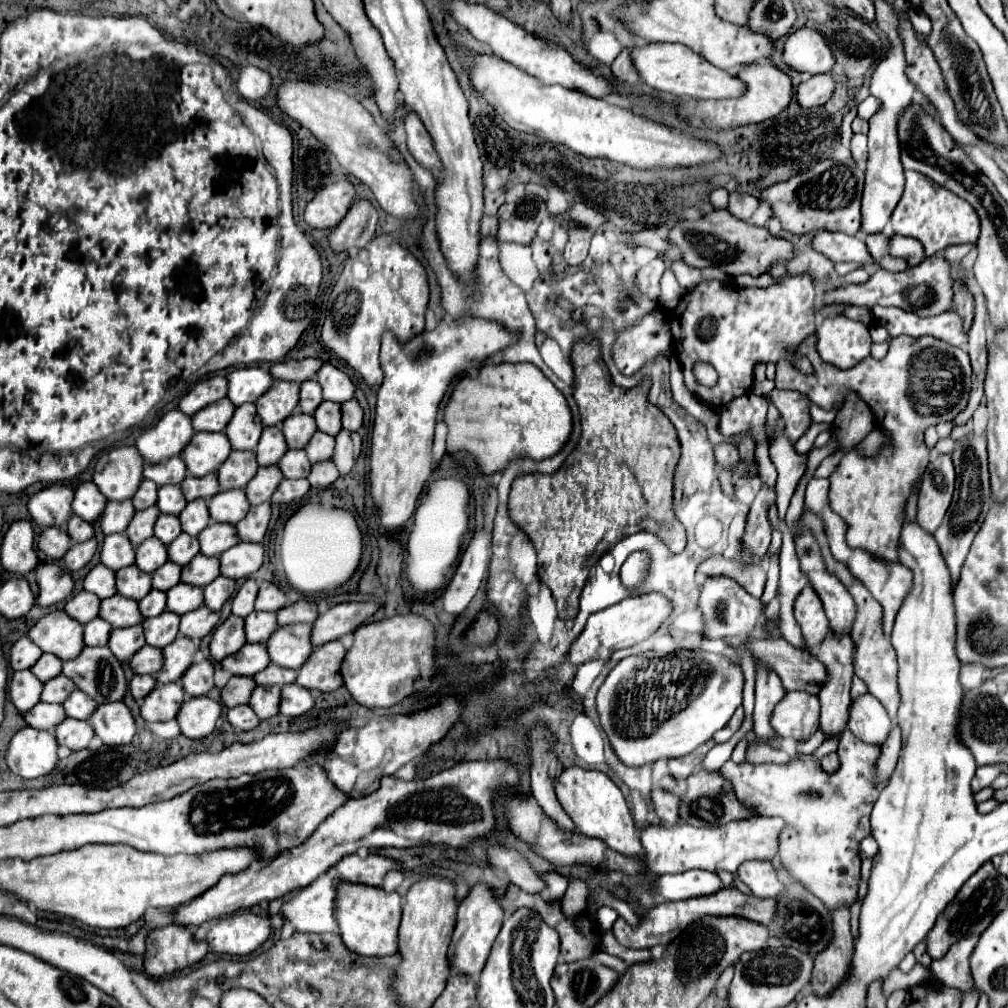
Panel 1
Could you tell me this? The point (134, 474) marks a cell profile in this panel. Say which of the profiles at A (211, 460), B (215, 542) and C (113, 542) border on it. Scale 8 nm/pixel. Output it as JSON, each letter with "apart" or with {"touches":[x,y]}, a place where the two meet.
{"A":"apart","B":"apart","C":"apart"}

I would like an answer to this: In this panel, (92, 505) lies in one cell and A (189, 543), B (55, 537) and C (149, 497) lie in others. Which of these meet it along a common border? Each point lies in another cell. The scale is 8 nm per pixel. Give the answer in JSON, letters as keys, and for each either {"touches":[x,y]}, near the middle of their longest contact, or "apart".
{"A":"apart","B":"apart","C":"apart"}

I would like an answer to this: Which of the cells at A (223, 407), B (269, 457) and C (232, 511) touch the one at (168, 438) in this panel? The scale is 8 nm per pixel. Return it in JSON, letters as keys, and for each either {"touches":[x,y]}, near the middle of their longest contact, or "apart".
{"A":{"touches":[191,424]},"B":"apart","C":"apart"}

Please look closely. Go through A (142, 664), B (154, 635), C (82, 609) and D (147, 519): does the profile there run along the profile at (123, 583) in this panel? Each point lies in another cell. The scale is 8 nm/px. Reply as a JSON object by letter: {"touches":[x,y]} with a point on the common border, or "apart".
{"A":"apart","B":"apart","C":"apart","D":"apart"}

